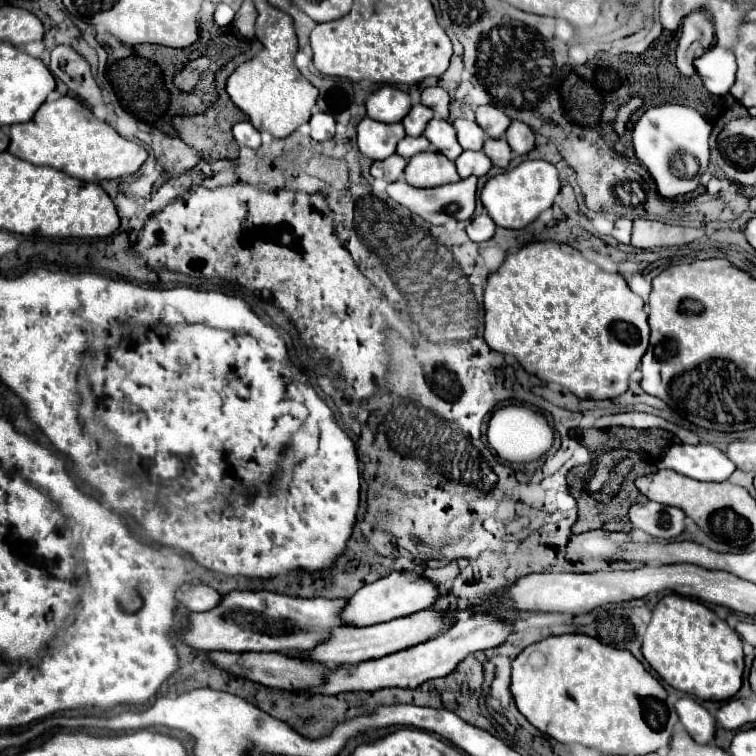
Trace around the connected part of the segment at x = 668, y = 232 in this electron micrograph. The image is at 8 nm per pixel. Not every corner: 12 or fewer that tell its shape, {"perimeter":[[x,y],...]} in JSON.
{"perimeter":[[645,218],[633,220],[635,248],[689,244],[703,228],[669,226]]}

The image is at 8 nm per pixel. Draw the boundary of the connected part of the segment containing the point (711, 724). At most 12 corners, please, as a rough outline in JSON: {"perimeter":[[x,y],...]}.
{"perimeter":[[681,698],[677,714],[699,744],[715,734],[711,714],[691,698]]}

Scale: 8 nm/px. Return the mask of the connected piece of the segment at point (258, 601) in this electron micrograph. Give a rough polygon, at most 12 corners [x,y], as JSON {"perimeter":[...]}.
{"perimeter":[[231,592],[193,612],[201,650],[295,652],[329,640],[347,600]]}

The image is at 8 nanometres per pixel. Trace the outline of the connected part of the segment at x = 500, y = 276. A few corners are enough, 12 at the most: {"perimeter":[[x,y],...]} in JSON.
{"perimeter":[[561,242],[507,254],[485,342],[577,398],[649,346],[623,276]]}

